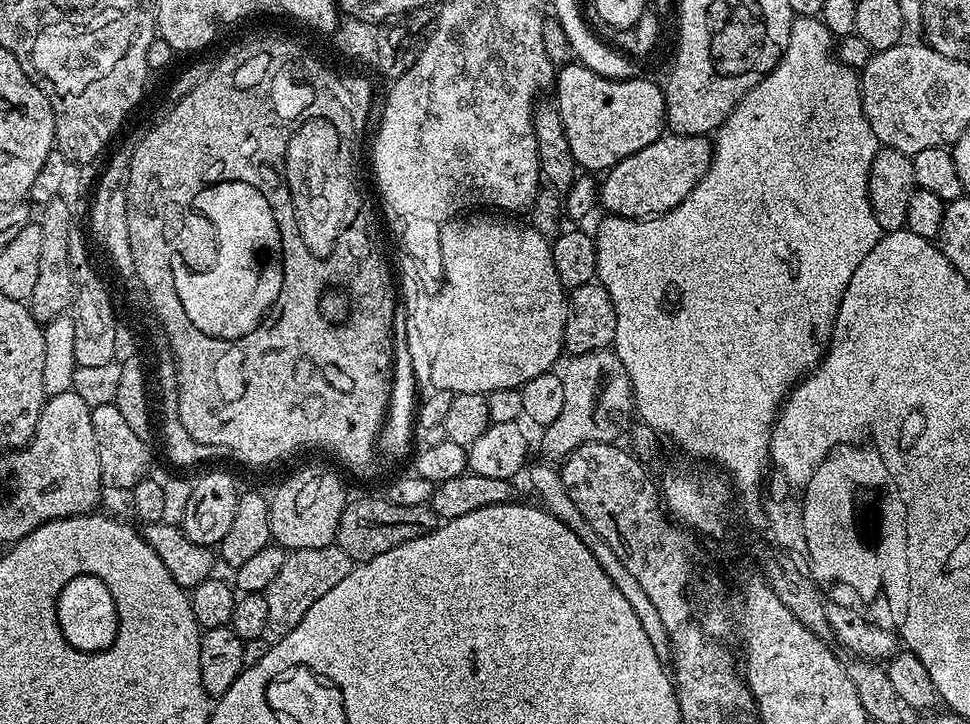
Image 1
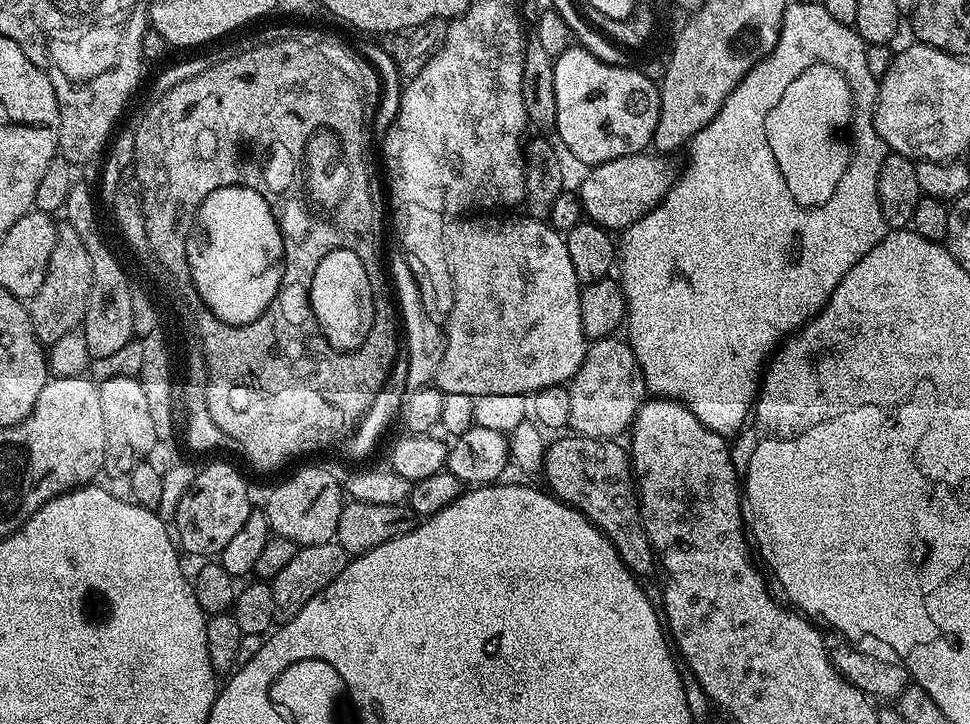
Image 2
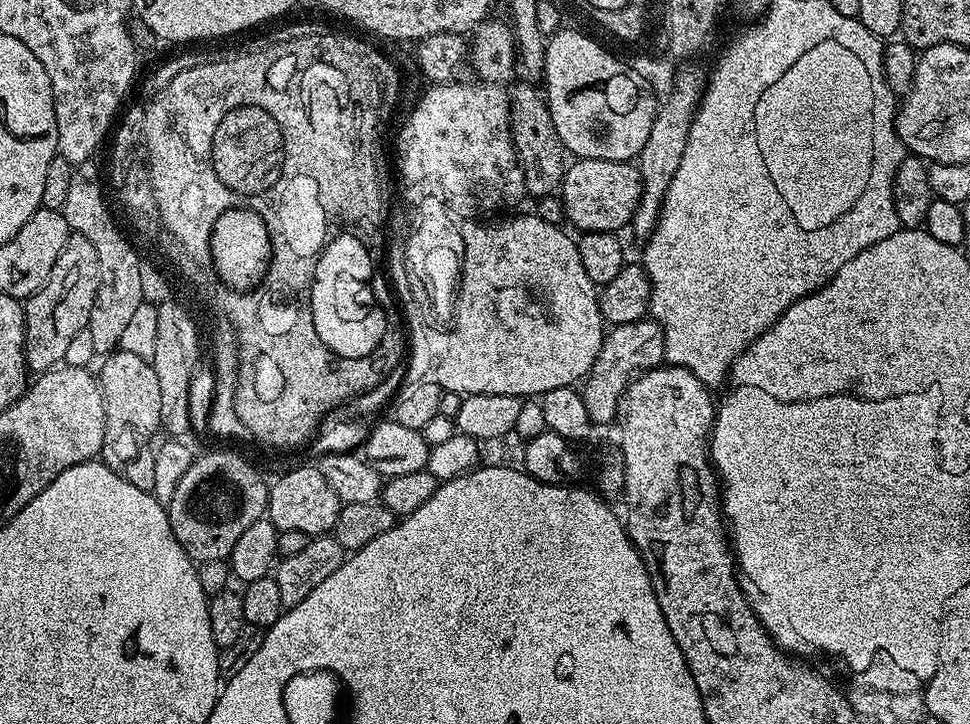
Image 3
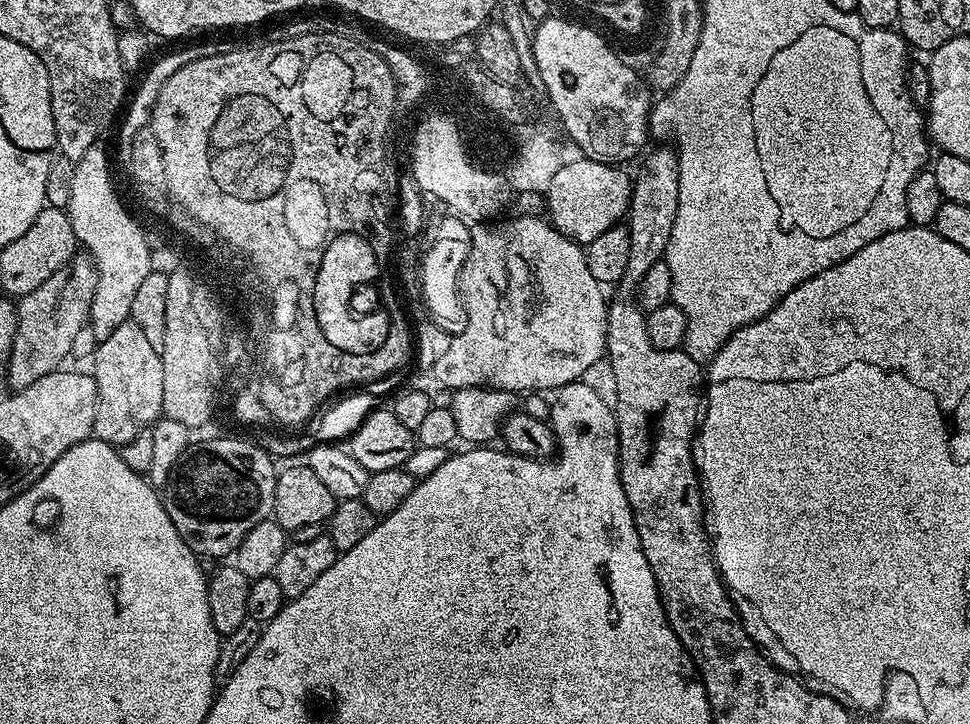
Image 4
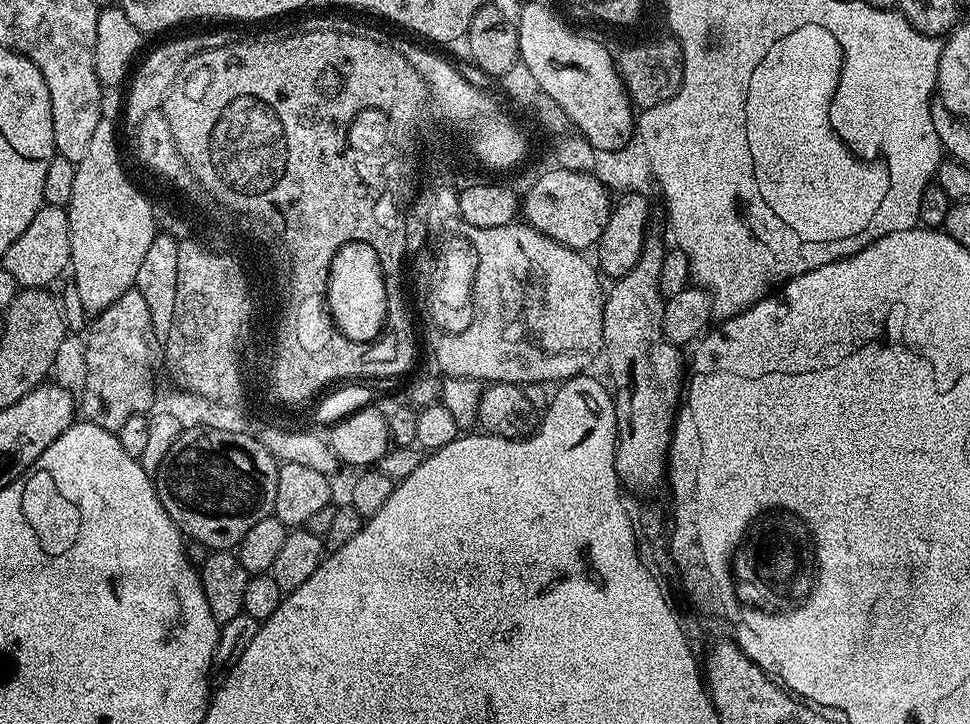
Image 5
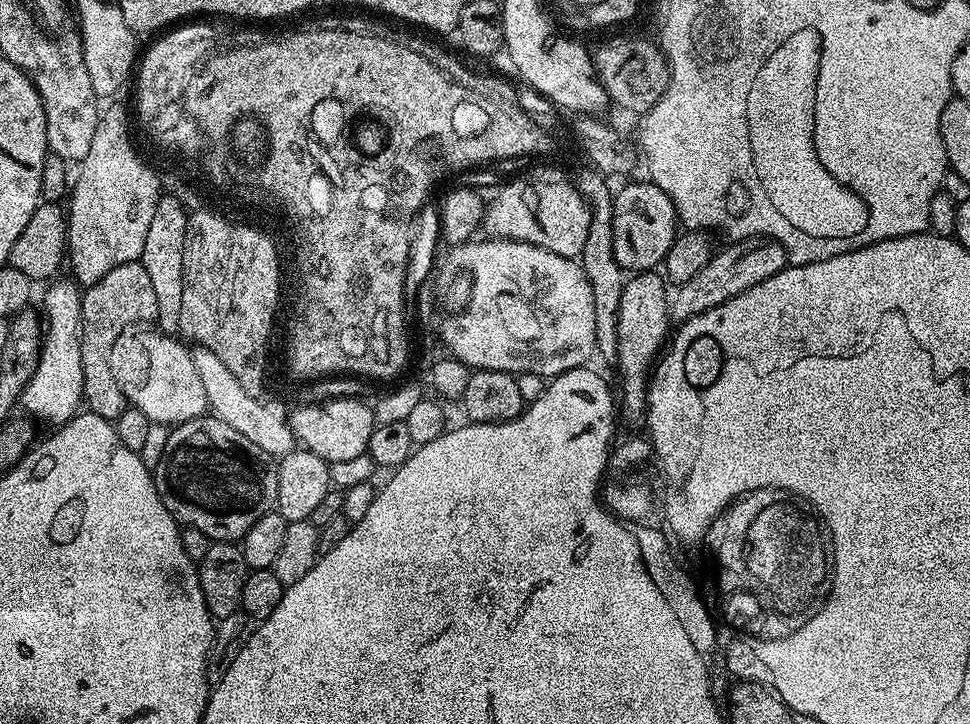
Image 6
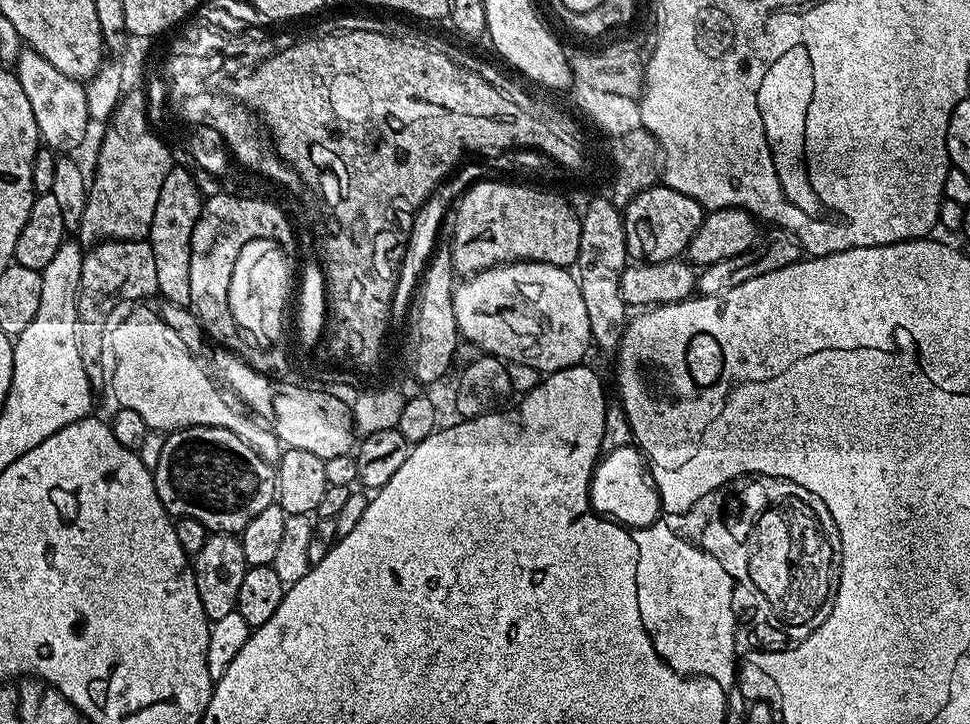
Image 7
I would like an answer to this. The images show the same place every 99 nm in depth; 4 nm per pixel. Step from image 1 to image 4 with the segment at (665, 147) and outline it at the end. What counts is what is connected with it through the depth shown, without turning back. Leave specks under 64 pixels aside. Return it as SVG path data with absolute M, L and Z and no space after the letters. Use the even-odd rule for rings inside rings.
M572 158L562 164L550 182L546 193L548 201L546 216L552 227L558 229L566 238L570 238L578 245L587 246L590 242L594 242L594 238L598 238L598 234L606 234L606 230L617 227L627 217L628 203L632 197L632 180L624 173L623 167L587 158L579 159Z

